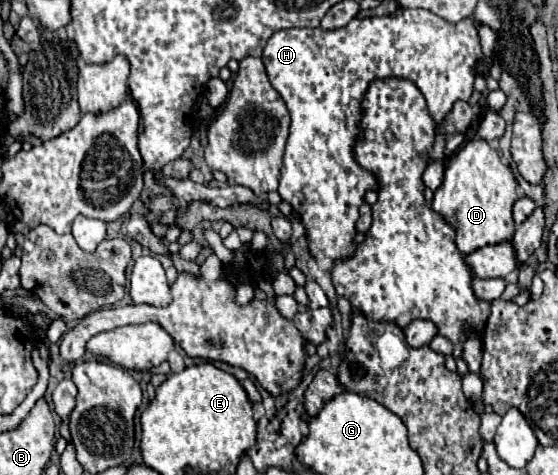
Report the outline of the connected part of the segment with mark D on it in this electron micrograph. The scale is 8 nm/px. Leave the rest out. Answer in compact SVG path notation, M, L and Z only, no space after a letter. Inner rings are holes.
M470 140L448 162L444 182L434 192L432 210L456 230L458 250L470 254L482 246L512 240L512 206L518 200L516 186L518 182L512 170L500 162L498 150L492 150L486 140Z

